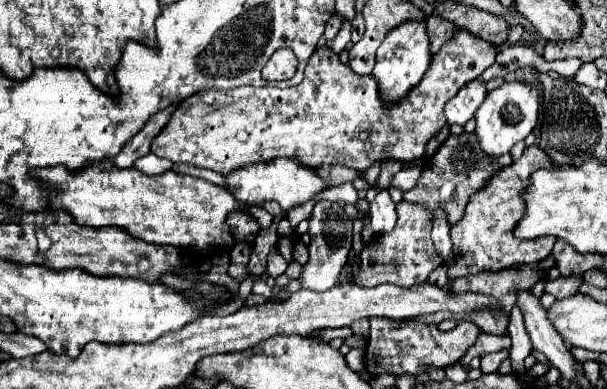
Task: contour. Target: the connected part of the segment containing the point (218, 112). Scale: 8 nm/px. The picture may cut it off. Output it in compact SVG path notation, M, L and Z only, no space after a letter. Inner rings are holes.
M457 29L455 37L443 45L431 61L425 81L421 81L393 113L385 113L381 101L377 101L373 75L357 77L349 65L339 61L339 55L327 47L319 47L305 67L305 79L295 87L277 89L265 85L233 91L207 89L183 99L169 125L165 125L157 135L157 141L153 141L151 153L223 175L281 157L293 157L309 167L339 163L359 171L385 159L411 163L425 153L427 141L447 123L443 105L465 83L477 79L491 67L495 55L495 45L481 41L467 29Z

